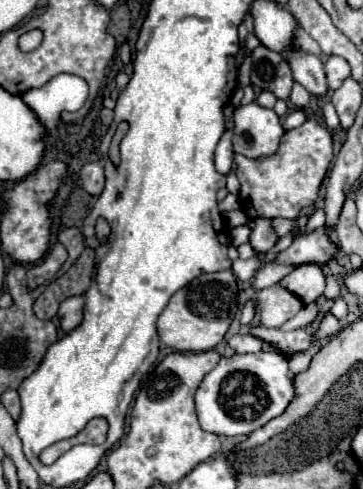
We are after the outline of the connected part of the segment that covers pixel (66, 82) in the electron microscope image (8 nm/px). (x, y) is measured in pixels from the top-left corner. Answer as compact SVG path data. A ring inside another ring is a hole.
M59 74L43 88L27 90L21 98L29 108L33 108L47 132L51 132L57 126L63 110L75 112L83 106L87 100L87 82L73 74Z

